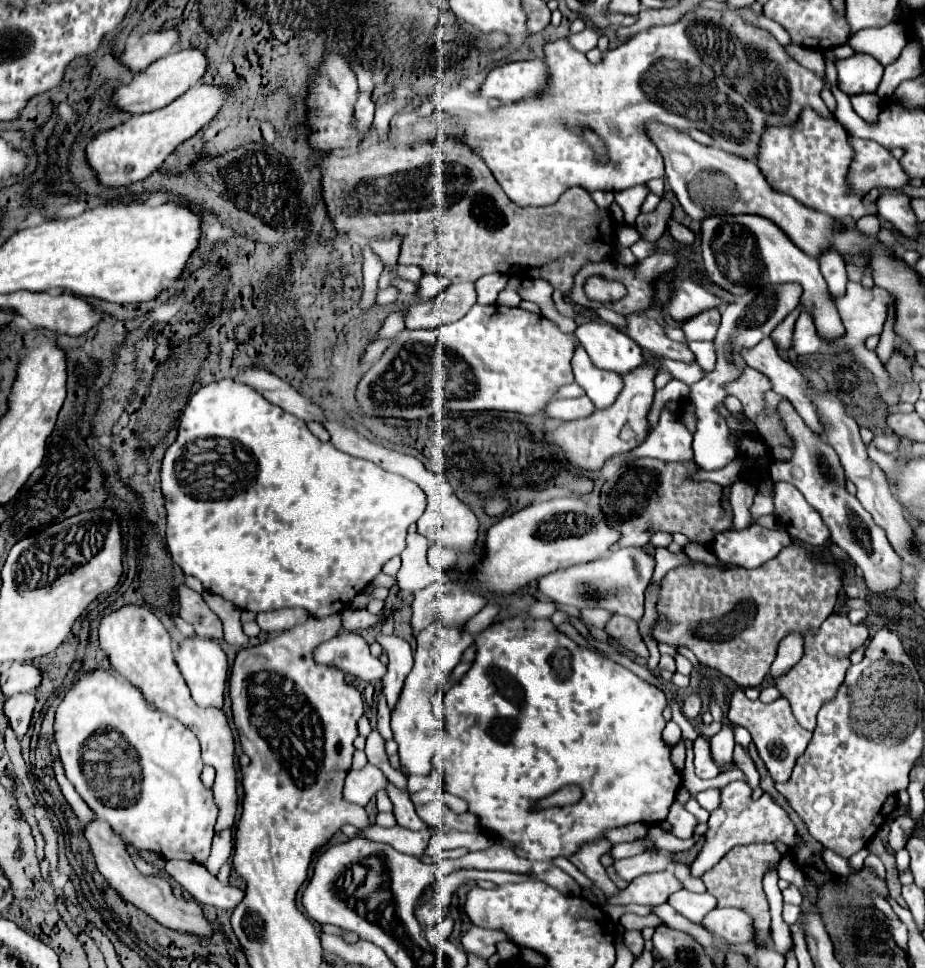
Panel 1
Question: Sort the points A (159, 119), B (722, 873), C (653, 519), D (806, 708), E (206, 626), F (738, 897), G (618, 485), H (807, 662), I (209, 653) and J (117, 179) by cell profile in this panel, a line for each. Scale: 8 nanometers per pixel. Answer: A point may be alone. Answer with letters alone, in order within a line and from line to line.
A J
B F
C G
D H
E
I

